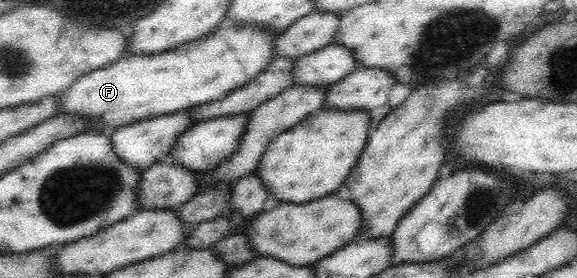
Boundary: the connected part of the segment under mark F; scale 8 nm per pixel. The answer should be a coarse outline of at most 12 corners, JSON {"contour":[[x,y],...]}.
{"contour":[[257,24],[131,54],[57,94],[111,132],[227,97],[269,69]]}

